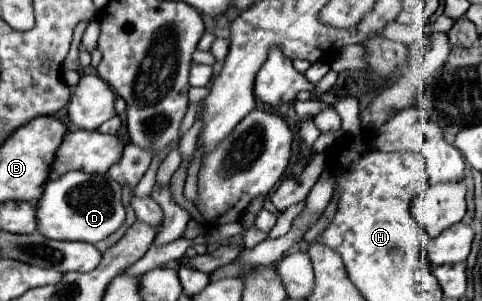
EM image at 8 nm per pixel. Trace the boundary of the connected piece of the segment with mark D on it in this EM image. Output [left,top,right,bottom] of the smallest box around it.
[36,171,126,243]

